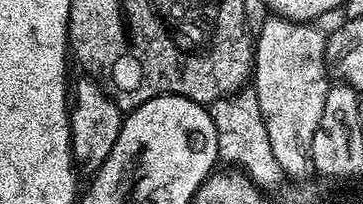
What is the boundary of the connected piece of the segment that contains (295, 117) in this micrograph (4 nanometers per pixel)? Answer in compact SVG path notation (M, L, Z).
M281 16L267 17L263 26L256 30L256 41L254 44L254 68L252 71L252 91L255 97L258 98L260 112L266 119L266 126L268 132L269 143L272 146L272 151L276 154L277 163L280 164L280 168L286 174L287 179L290 180L302 180L300 178L306 178L312 174L310 149L312 148L312 138L316 133L317 125L320 124L321 114L324 112L324 102L326 93L329 92L332 85L331 79L326 79L326 70L328 74L328 63L326 61L326 43L328 41L327 35L321 34L317 30L317 25L310 22L295 22L292 18L284 18Z

